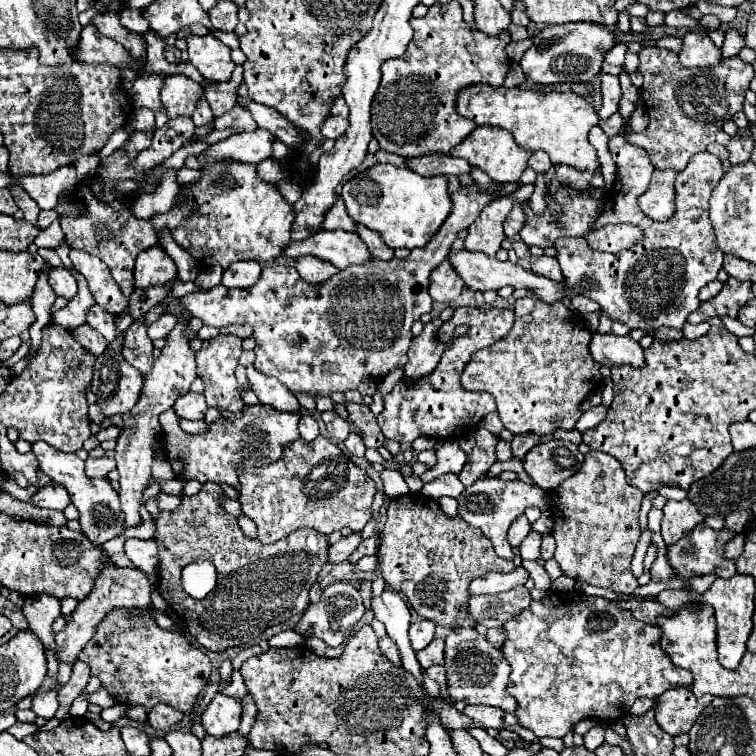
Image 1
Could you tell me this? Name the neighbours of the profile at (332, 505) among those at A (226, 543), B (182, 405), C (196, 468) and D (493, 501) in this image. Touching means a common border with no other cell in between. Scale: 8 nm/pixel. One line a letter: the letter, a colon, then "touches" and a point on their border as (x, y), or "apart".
A: touches (289, 534)
B: apart
C: touches (263, 466)
D: apart

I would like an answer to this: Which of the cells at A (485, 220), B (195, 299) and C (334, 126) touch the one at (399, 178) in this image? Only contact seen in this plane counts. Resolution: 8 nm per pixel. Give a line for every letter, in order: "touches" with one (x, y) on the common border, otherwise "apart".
A: apart
B: touches (439, 228)
C: apart

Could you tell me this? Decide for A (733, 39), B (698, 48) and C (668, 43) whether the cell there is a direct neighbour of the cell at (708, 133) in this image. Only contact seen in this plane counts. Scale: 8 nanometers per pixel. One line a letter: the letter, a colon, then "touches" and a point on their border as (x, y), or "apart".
A: touches (729, 57)
B: touches (695, 66)
C: touches (666, 49)

